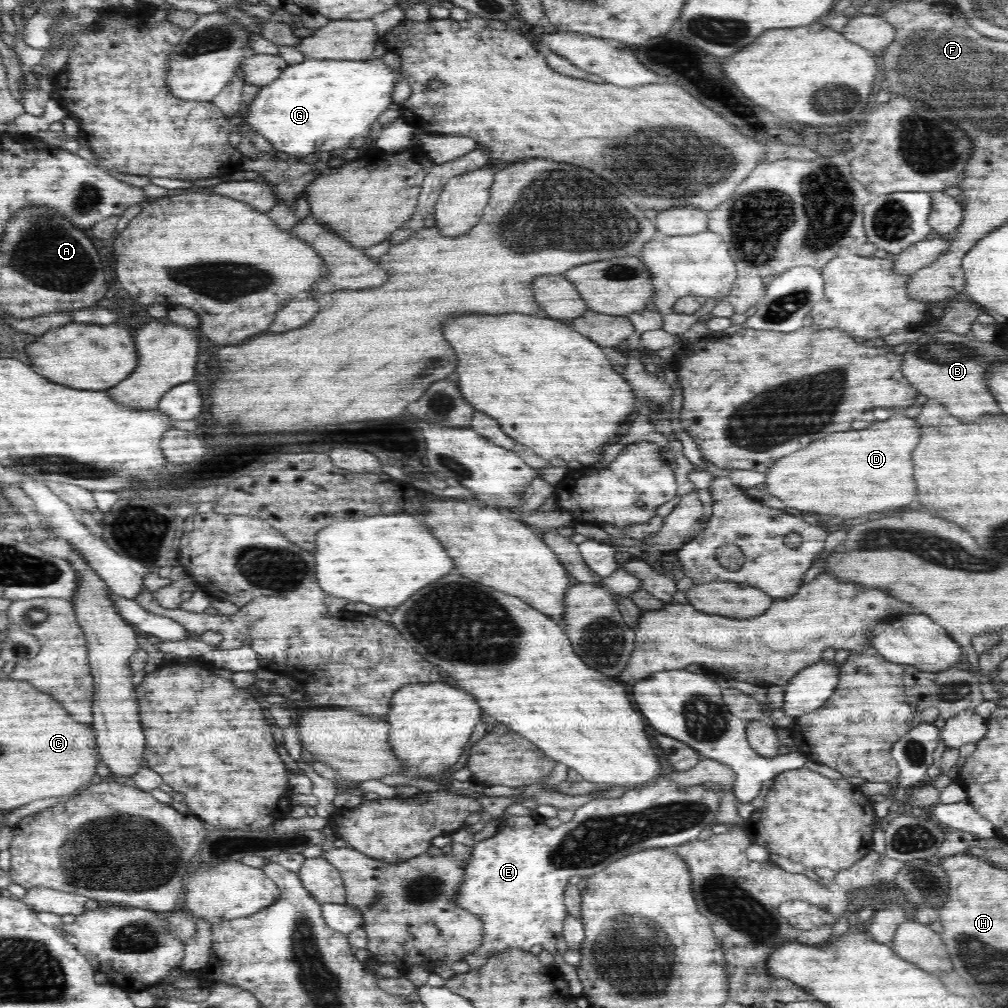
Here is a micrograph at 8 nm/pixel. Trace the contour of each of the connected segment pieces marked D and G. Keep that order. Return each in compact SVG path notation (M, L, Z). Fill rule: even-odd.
M892 416L888 422L874 422L864 430L848 430L830 434L814 444L806 446L800 452L794 452L782 460L778 460L768 472L767 479L761 488L774 494L787 506L787 510L802 510L799 514L824 514L824 516L840 516L840 518L860 518L868 514L880 514L886 510L896 510L918 500L916 482L912 478L914 464L912 452L920 442L920 428L914 418L908 416Z
M306 58L301 63L296 63L289 65L284 68L284 72L276 78L276 80L272 80L270 84L266 84L266 86L260 86L260 90L258 90L258 94L256 94L256 98L252 100L252 104L250 106L244 106L243 108L243 117L247 119L248 125L257 131L258 134L267 138L267 140L273 145L276 152L286 152L290 156L307 156L308 154L314 154L318 152L333 152L337 153L339 151L344 150L348 147L350 140L354 140L354 138L358 137L366 137L366 134L370 132L370 128L372 128L372 124L378 122L378 117L380 114L384 114L386 110L388 110L388 106L392 104L392 92L394 92L394 88L396 88L396 84L398 82L402 82L402 78L404 78L404 73L400 70L393 70L390 66L387 66L384 63L384 60L381 58L373 58L363 60L316 60Z

